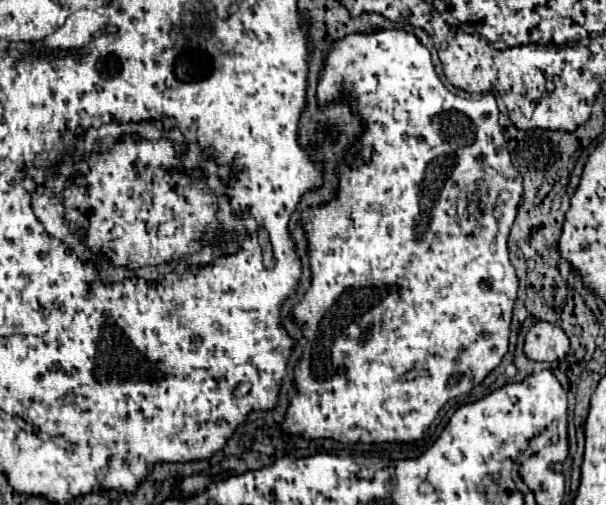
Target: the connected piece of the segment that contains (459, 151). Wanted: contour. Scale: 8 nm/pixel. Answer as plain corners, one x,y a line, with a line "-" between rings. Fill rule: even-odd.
384,29
370,35
360,35
360,33
348,35
342,41
334,43
334,47
328,53
328,61
322,79
318,83
316,97
318,101
326,103
336,99
344,91
352,97
354,107
366,121
368,129
362,141
358,141
352,149
350,173
342,173
340,193
336,201
330,201
326,207
306,209
302,213
304,217
302,223
310,243
312,287
308,289
304,301
294,307
294,317
304,329
308,347
294,371
296,377
294,383
298,393
290,395
290,407
284,421
284,431
292,435
304,435
308,439
320,439
320,437
338,439
342,443
418,441
438,415
440,407
448,399
468,393
474,385
478,385
502,361
502,357
508,351
510,319
516,301
518,279
508,259
506,241
522,197
522,175
514,169
510,153
506,151
506,141
502,135
502,127
498,123
498,107
492,93
480,99
466,99
450,93
432,67
430,51
412,33
-
450,207
456,207
458,217
448,215

